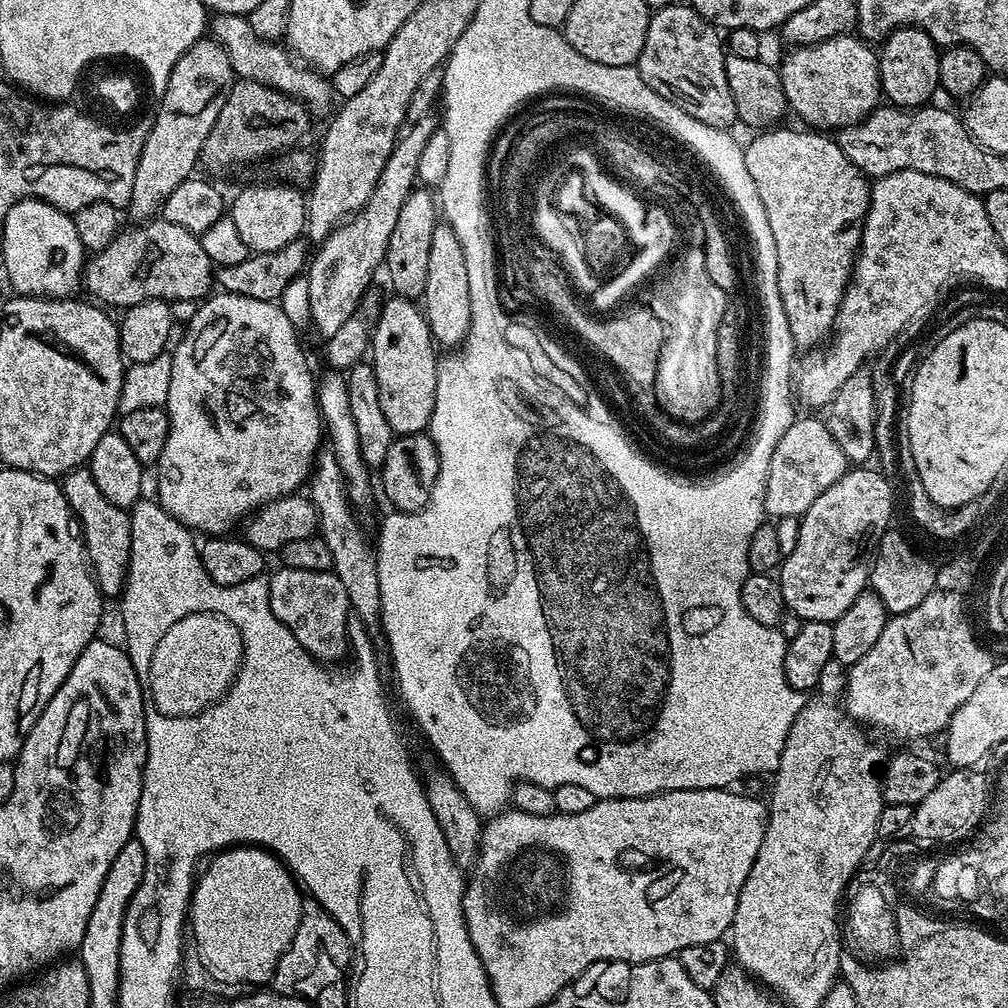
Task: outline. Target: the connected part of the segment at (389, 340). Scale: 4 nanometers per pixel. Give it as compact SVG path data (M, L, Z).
M389 295L370 332L370 363L378 378L378 398L396 436L424 432L431 425L438 390L438 348L421 305L406 296Z

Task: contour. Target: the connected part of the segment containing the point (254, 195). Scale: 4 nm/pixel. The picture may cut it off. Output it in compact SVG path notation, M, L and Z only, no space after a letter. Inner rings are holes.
M271 182L272 184L252 184L244 188L236 197L230 200L230 214L234 223L238 226L242 242L246 242L249 253L273 252L282 250L290 242L301 239L306 228L306 196L299 187L283 182Z

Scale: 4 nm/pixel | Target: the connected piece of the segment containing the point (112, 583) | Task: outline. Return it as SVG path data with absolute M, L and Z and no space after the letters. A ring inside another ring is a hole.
M86 466L72 469L62 477L64 496L68 499L73 517L82 533L86 559L100 594L105 598L119 597L127 582L128 563L131 561L131 518L125 509L114 506L98 490L94 474Z

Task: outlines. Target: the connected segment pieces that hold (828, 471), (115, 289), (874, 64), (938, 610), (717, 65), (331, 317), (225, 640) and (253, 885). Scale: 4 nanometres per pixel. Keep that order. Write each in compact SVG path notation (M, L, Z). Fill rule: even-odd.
M804 415L793 420L790 430L782 434L782 442L774 446L774 458L770 458L770 470L764 483L764 510L772 518L803 516L813 502L829 486L834 486L834 482L838 482L838 478L842 478L850 467L846 454L842 454L842 446L834 442L827 423L823 419L815 420L812 417L815 415Z
M153 218L129 227L117 232L116 237L110 242L110 246L87 257L82 273L82 284L85 289L88 287L89 294L87 293L87 295L89 297L95 298L101 305L113 304L117 310L123 310L147 300L169 302L195 300L200 302L213 291L214 265L210 262L210 258L206 258L206 250L202 250L199 235L163 218Z
M859 35L835 36L826 42L793 47L789 52L792 53L785 58L784 65L779 65L778 68L780 81L782 90L786 90L789 109L793 113L796 111L808 123L805 125L816 130L849 128L855 124L861 124L881 103L878 52L871 43L865 42Z
M934 590L922 602L918 602L914 610L889 615L878 642L874 642L874 647L862 658L858 658L858 662L846 672L842 707L857 724L869 729L881 728L896 740L924 740L927 736L936 735L939 737L947 729L958 706L962 706L962 702L966 702L966 698L974 694L978 682L982 682L982 678L990 674L994 663L993 653L988 653L979 639L969 639L963 621L952 616L958 609L957 595Z
M678 2L674 6L657 8L648 17L648 29L640 51L638 67L646 86L662 98L674 102L690 118L725 130L737 123L734 94L726 82L725 45L721 33L702 14L692 9L691 3Z
M428 116L422 117L412 129L409 127L393 146L366 206L340 227L332 229L332 233L317 247L320 249L317 252L315 249L306 268L306 277L310 286L311 327L316 328L321 338L333 336L347 320L357 315L361 301L369 291L372 275L381 271L390 234L398 222L398 213L413 188L417 187L418 157L437 127L437 121Z
M198 608L177 617L169 629L161 633L151 654L154 658L149 662L147 675L138 675L144 710L165 718L196 720L207 715L218 697L227 696L239 684L247 659L247 645L243 629L235 620L226 618L219 609Z
M257 845L230 846L215 853L209 862L206 872L199 875L189 900L191 937L193 934L193 941L206 962L207 970L218 982L230 988L240 984L265 985L275 975L282 954L293 945L293 939L298 936L304 901L303 895L300 896L301 889L283 861L268 849Z

